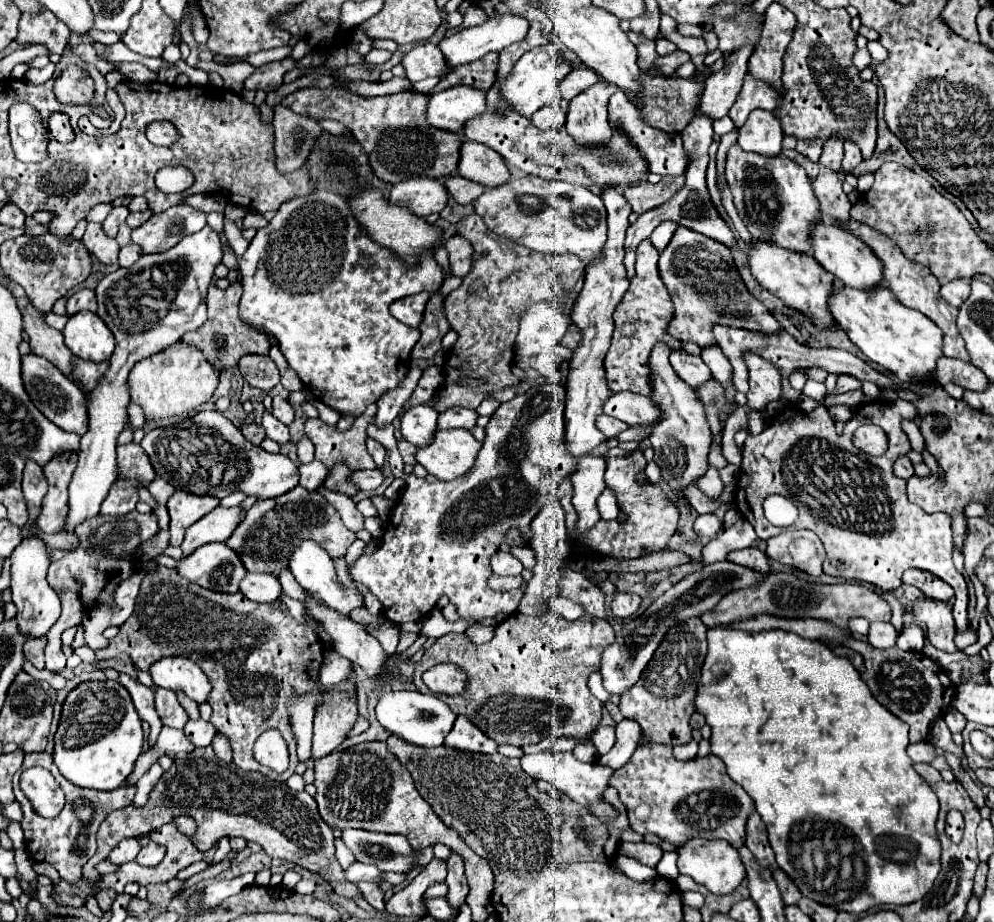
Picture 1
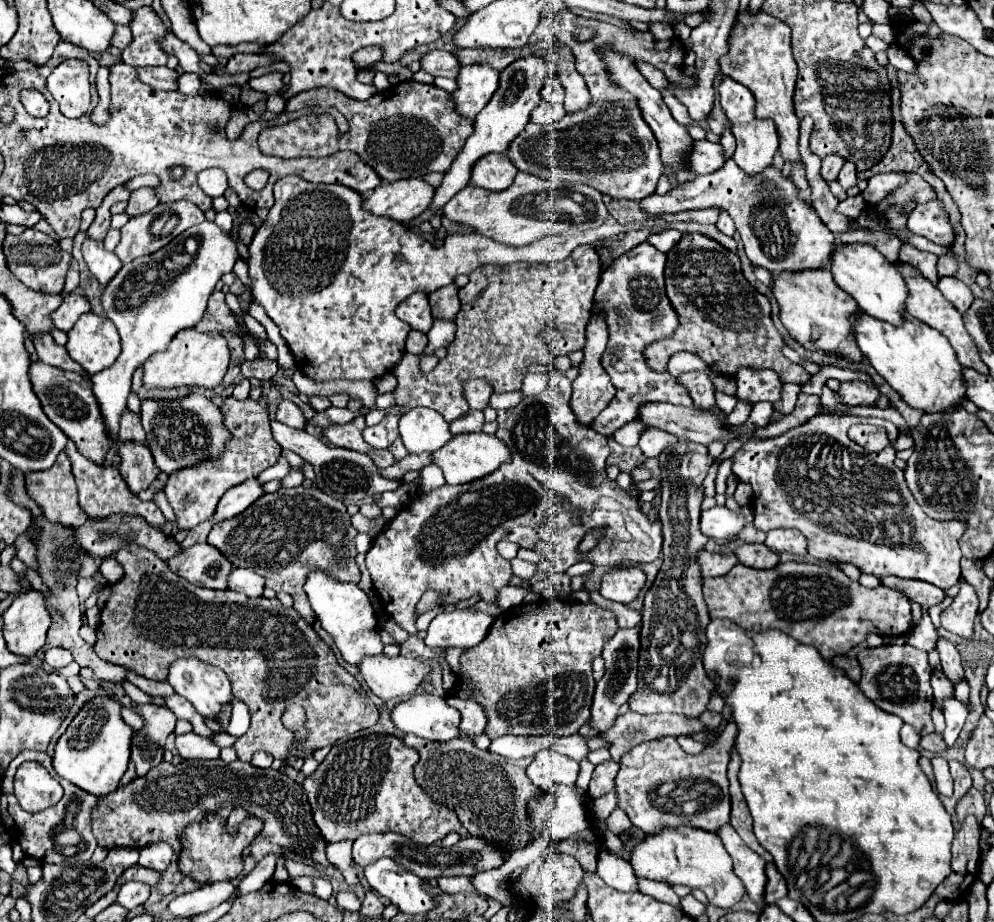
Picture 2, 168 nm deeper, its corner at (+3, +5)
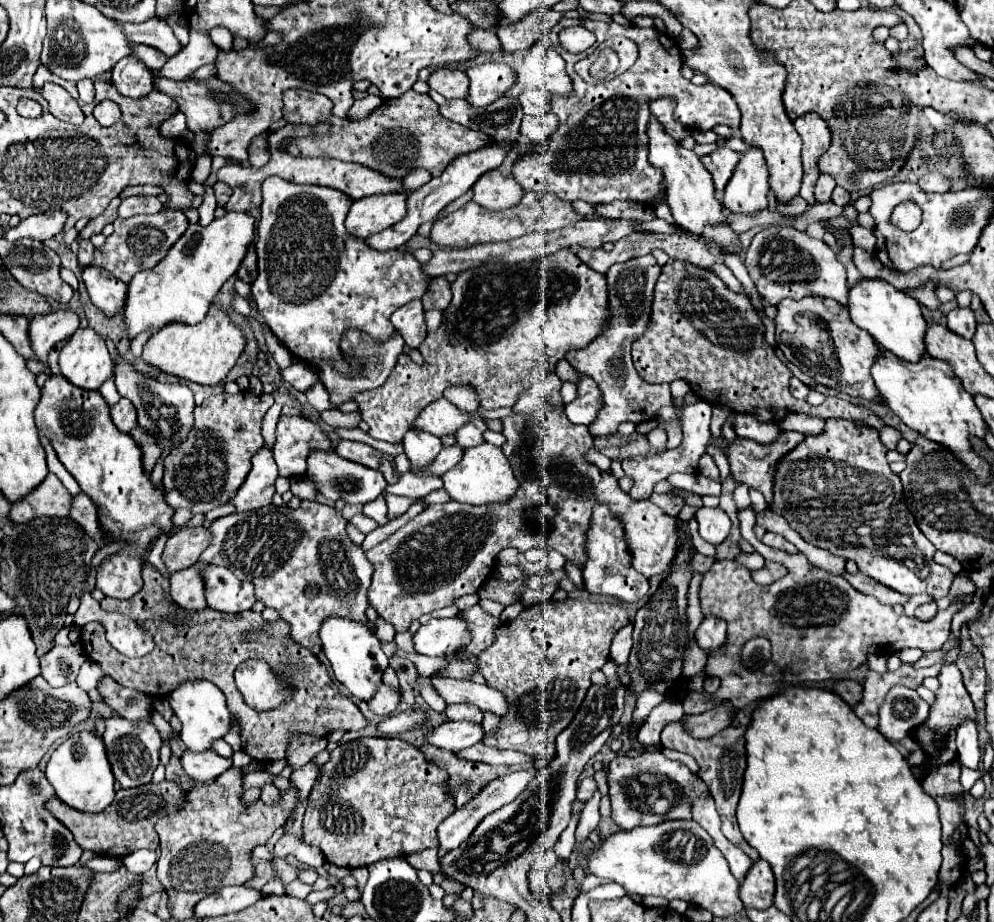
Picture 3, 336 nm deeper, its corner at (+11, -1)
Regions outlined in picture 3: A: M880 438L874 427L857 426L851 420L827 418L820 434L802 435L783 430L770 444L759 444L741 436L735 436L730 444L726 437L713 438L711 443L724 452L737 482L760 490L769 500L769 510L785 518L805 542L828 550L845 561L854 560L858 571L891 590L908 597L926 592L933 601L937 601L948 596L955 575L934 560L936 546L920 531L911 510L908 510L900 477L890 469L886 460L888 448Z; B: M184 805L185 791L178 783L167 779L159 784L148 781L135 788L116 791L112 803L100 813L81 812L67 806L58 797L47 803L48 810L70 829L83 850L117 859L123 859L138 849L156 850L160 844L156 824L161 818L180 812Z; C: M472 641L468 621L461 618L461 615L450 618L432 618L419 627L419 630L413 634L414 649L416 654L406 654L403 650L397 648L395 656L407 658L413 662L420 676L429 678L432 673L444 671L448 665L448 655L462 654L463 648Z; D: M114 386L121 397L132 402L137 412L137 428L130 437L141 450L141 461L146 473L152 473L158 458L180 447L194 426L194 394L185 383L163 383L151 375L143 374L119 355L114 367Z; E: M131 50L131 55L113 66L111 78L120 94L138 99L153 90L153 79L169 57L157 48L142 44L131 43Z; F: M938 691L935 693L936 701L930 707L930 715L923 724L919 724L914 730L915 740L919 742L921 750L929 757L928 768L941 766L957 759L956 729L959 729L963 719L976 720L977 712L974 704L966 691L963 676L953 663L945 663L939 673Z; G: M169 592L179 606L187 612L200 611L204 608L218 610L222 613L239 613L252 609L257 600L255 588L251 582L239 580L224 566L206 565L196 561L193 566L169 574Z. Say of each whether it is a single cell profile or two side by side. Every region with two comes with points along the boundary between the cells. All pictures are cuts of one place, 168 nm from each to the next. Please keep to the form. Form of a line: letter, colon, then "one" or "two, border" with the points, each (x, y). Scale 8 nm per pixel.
A: two, border (804, 435), (795, 446), (776, 461), (772, 469), (769, 500)
B: one
C: two, border (417, 653), (432, 655), (446, 657)
D: two, border (137, 427), (142, 428), (156, 442), (162, 455)
E: two, border (130, 55), (137, 57), (155, 74)
F: one
G: two, border (207, 565), (203, 572), (207, 606)

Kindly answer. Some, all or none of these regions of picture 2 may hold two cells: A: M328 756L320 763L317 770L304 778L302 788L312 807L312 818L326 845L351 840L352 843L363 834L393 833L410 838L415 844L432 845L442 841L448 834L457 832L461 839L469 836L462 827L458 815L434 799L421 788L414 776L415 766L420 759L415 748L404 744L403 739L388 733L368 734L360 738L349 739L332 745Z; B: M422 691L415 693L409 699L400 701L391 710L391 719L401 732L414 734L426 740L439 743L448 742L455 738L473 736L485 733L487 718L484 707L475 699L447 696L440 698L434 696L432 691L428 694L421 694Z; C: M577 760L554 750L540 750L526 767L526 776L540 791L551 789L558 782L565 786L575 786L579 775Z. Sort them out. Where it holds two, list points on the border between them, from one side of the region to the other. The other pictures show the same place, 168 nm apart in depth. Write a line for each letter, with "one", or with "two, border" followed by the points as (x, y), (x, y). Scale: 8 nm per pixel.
A: one
B: two, border (445, 698), (445, 701), (460, 713), (459, 730), (462, 735)
C: one

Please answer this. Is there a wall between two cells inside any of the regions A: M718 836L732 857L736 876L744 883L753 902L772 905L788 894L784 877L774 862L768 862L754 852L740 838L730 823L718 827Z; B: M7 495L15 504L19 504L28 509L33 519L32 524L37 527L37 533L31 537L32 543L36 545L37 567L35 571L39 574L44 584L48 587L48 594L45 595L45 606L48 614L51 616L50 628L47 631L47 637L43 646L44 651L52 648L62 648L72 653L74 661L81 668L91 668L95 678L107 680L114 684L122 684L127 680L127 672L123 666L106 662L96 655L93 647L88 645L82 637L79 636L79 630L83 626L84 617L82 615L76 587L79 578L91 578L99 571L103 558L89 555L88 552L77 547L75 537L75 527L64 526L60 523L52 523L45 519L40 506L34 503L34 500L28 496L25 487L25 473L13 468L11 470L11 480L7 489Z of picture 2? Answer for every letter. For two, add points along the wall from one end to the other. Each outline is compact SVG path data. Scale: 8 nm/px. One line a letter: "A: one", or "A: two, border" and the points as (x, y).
A: two, border (767, 863), (764, 867), (764, 903)
B: one

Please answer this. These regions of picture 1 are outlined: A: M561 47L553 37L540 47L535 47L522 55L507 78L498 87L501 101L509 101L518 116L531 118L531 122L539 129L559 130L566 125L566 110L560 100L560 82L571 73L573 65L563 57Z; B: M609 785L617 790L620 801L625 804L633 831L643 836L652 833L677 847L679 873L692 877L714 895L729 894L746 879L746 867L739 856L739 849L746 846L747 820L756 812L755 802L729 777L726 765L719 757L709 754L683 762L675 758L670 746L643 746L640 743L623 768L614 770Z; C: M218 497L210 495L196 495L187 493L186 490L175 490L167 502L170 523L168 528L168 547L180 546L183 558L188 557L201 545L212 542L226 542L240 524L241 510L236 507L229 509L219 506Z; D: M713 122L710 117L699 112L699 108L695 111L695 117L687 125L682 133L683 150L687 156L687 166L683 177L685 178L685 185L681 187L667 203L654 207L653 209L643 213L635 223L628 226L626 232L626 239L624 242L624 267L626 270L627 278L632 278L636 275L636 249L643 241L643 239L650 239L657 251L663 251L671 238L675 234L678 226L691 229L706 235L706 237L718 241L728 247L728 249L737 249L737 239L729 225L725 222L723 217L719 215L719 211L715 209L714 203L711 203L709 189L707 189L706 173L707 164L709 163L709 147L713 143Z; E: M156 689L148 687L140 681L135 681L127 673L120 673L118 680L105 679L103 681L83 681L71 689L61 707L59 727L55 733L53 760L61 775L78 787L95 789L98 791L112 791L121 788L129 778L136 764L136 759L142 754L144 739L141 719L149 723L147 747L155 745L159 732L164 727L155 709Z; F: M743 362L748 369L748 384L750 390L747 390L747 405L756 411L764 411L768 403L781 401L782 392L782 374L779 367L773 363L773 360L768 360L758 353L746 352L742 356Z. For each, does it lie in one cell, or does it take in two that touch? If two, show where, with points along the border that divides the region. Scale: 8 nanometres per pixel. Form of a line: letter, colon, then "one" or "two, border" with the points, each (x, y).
A: two, border (560, 103), (545, 104), (531, 117)
B: two, border (677, 848), (690, 838), (702, 837), (710, 839), (721, 838), (738, 850)
C: two, border (218, 506), (201, 516), (183, 533), (180, 545)
D: two, border (678, 225), (673, 220), (665, 219), (647, 237)
E: two, border (118, 679), (130, 695), (131, 704), (140, 719)
F: one

